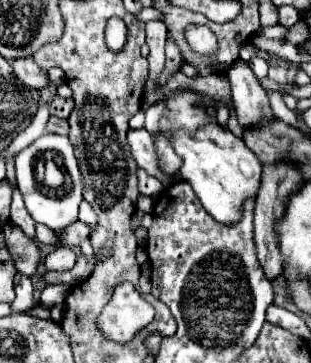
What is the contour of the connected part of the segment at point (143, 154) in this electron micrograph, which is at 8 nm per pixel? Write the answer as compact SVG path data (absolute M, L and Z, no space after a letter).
M144 128L128 130L128 146L132 150L132 156L134 156L136 164L138 164L138 168L142 168L148 174L160 178L164 182L164 186L172 184L172 176L162 174L160 168L158 168L158 158L156 158L152 134L148 130L144 130Z

